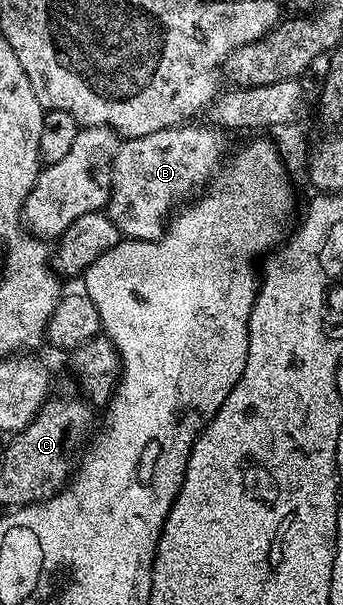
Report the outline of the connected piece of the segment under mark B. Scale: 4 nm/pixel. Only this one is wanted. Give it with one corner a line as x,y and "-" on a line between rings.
186,123
151,135
122,140
113,156
113,181
107,206
111,223
115,223
122,238
131,241
160,239
179,203
200,194
221,168
227,153
225,137
227,133
222,128
208,123
201,126

